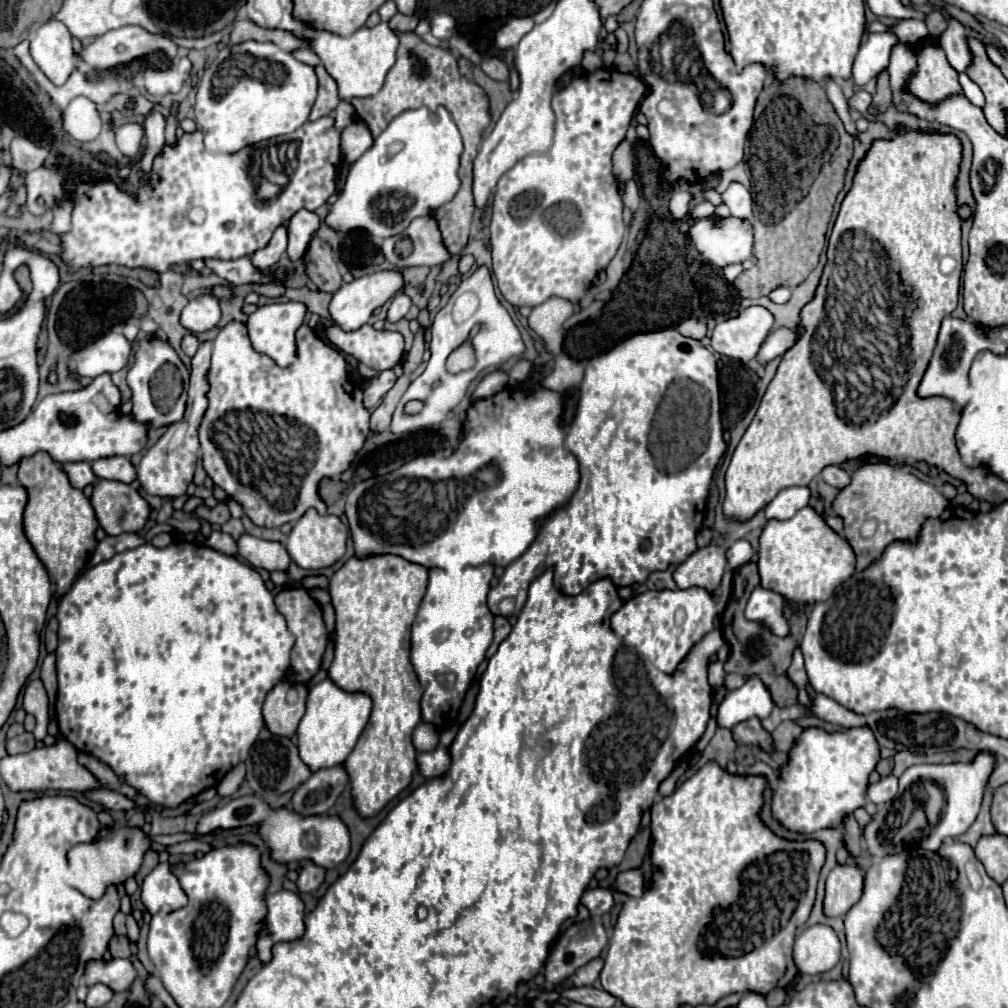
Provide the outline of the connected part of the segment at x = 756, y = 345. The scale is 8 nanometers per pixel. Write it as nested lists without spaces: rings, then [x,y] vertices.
[[[764,306],[742,308],[736,316],[716,324],[712,350],[748,362],[754,358],[774,326],[774,316]]]

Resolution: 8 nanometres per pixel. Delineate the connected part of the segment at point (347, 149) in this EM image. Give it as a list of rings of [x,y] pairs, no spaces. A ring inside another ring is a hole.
[[[360,120],[346,126],[344,128],[344,134],[340,136],[340,152],[342,152],[342,158],[348,166],[352,166],[372,144],[372,136],[370,136],[370,130],[366,128],[366,124],[362,124]]]

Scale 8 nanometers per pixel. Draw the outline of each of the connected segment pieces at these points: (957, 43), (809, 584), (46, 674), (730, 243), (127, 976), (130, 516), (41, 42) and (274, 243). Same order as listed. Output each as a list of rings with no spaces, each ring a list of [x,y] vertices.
[[[950,20],[948,30],[940,36],[940,44],[942,44],[952,68],[966,70],[968,66],[972,66],[974,54],[972,54],[970,46],[968,46],[968,38],[966,38],[964,26],[960,22]]]
[[[804,506],[790,520],[768,520],[760,534],[758,576],[760,586],[778,592],[792,606],[828,600],[834,590],[856,570],[856,554],[850,542],[830,528],[820,512]]]
[[[48,654],[42,662],[42,670],[40,670],[40,678],[48,690],[50,702],[56,702],[56,668],[54,668],[54,654]]]
[[[698,220],[688,234],[702,258],[716,266],[744,262],[752,256],[752,226],[744,220]]]
[[[114,958],[110,962],[94,962],[86,966],[86,984],[92,986],[96,982],[102,982],[110,986],[114,992],[124,992],[132,986],[136,980],[136,968],[132,960],[120,960]]]
[[[98,480],[94,484],[92,506],[98,524],[108,536],[140,532],[150,518],[150,504],[130,484]]]
[[[58,22],[42,24],[30,42],[30,54],[46,78],[62,86],[74,68],[74,50],[72,50],[72,36],[68,28]]]
[[[278,226],[278,228],[274,230],[270,242],[268,242],[264,248],[256,250],[256,252],[250,256],[250,260],[252,260],[252,264],[254,264],[256,268],[266,270],[266,268],[272,268],[272,266],[280,260],[280,256],[282,256],[284,250],[286,250],[286,226]]]

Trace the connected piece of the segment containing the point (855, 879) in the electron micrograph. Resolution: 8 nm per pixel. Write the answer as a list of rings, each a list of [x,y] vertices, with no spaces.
[[[836,866],[826,880],[824,914],[844,916],[862,896],[862,872],[856,866]]]

